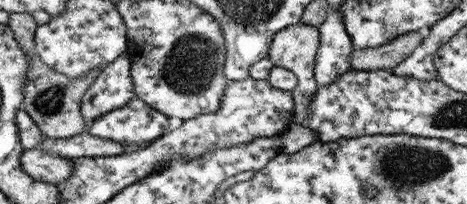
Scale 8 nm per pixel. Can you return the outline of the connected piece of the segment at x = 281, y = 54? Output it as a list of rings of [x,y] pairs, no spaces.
[[[296,23],[290,27],[286,27],[274,37],[274,42],[271,43],[270,55],[268,56],[273,61],[274,66],[291,70],[297,76],[297,85],[291,91],[292,99],[294,99],[294,122],[303,124],[307,114],[309,113],[309,104],[315,97],[319,85],[315,79],[315,63],[318,59],[319,50],[319,27],[308,25],[306,23]]]

